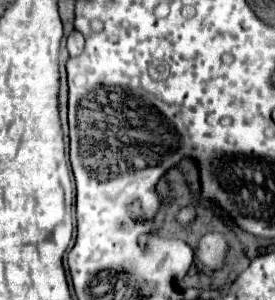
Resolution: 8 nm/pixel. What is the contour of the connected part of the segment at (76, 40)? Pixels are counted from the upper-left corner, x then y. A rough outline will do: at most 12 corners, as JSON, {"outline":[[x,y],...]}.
{"outline":[[72,30],[68,36],[70,56],[78,56],[84,48],[82,34]]}

